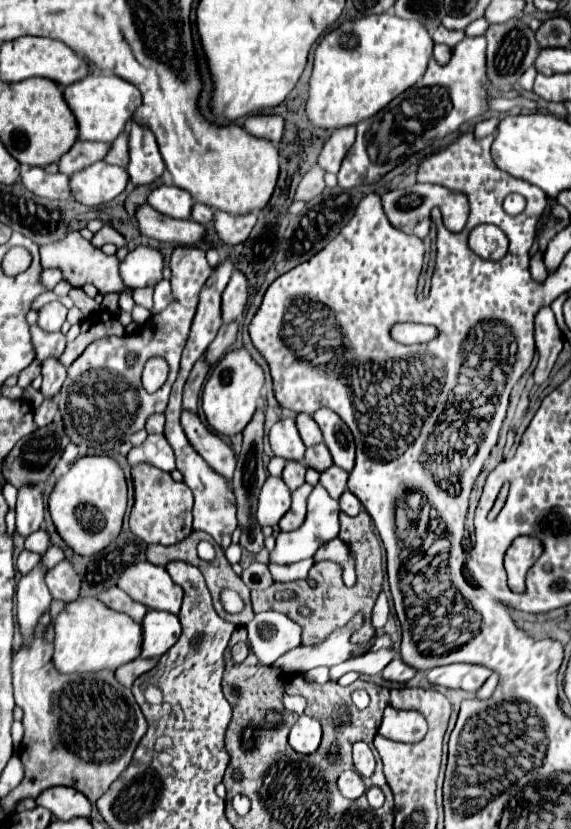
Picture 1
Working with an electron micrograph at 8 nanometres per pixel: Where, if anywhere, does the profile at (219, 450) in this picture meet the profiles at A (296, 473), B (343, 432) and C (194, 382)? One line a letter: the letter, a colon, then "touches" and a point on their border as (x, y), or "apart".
A: apart
B: apart
C: touches (190, 412)

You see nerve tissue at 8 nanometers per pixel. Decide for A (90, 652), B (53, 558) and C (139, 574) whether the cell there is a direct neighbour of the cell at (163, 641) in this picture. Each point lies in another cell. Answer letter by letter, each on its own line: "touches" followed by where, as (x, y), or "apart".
A: touches (141, 640)
B: apart
C: touches (164, 610)

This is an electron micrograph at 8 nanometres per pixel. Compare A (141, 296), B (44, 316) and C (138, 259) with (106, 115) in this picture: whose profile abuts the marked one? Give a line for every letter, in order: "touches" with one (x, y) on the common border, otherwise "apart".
A: apart
B: apart
C: apart

